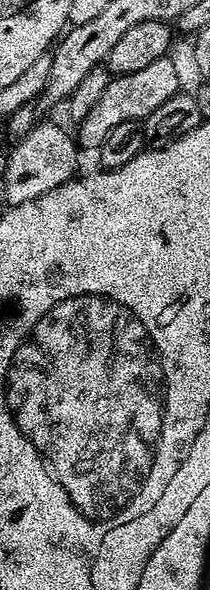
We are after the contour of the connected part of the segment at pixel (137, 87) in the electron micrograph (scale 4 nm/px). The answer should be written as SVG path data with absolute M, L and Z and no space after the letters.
M164 56L156 59L156 63L148 63L148 67L143 67L140 71L111 76L108 91L100 95L96 107L92 107L92 111L88 111L86 118L77 126L76 140L79 146L83 150L97 151L104 143L104 139L108 139L112 127L129 121L145 122L146 117L152 115L156 107L160 107L160 103L172 99L172 95L180 91L180 85L178 85L178 69L170 60L169 56Z

